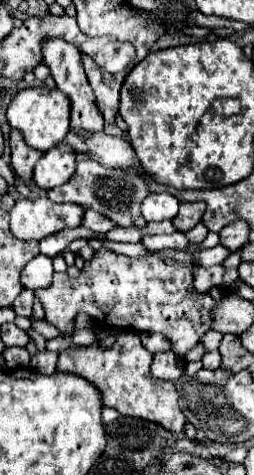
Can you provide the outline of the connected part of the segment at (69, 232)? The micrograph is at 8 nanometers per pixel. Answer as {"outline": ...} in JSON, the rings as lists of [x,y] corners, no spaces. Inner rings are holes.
{"outline":[[[77,226],[77,228],[67,228],[67,230],[61,230],[53,236],[47,236],[45,240],[39,242],[39,250],[41,254],[45,256],[57,256],[61,254],[73,240],[77,238],[83,238],[83,240],[89,240],[89,238],[105,238],[105,234],[97,234],[97,232],[89,232],[85,226]]]}

